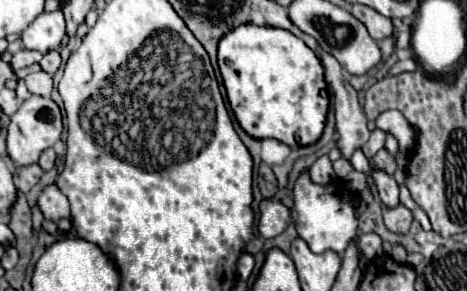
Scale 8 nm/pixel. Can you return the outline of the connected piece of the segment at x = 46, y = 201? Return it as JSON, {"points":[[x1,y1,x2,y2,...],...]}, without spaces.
{"points":[[49,184,43,188,39,196,39,208,45,218,57,222,61,218,69,218,69,200,67,196,59,190,57,184]]}

